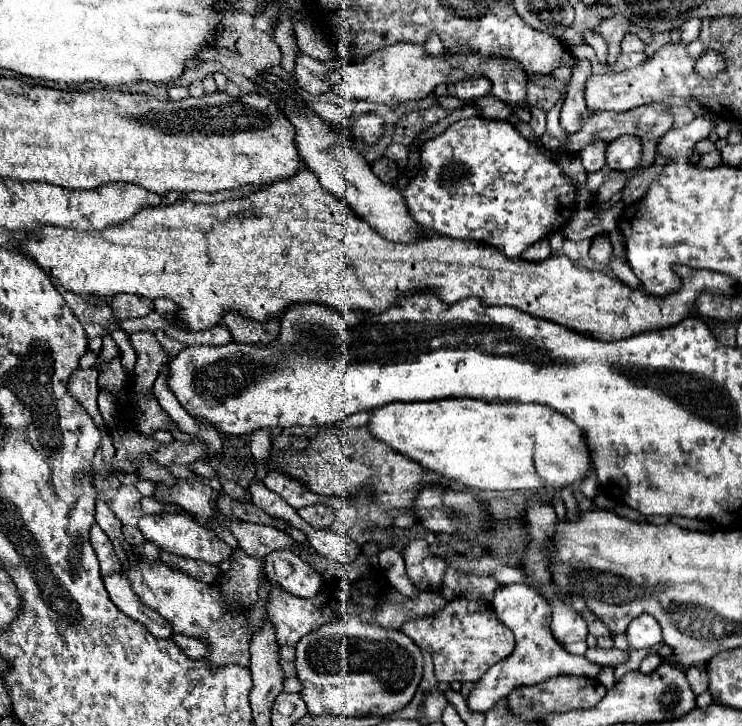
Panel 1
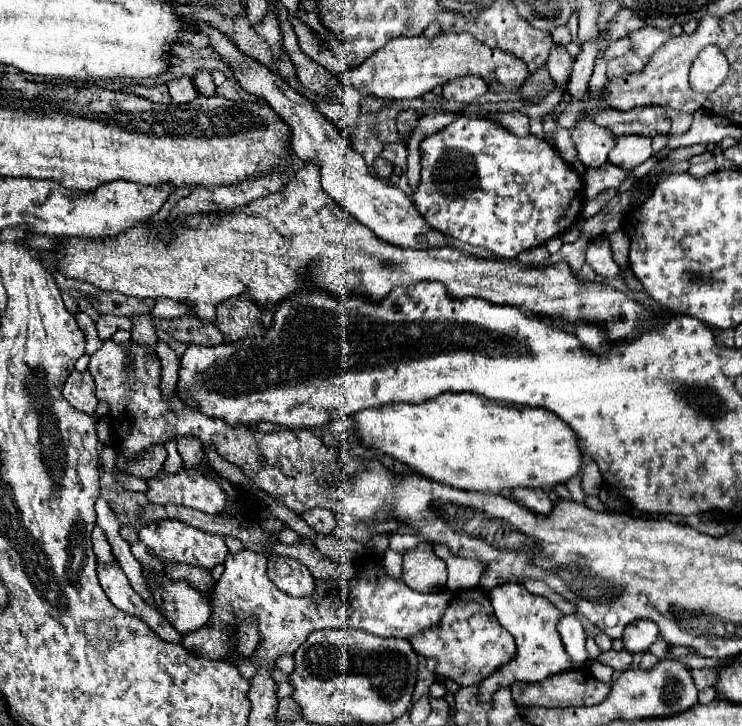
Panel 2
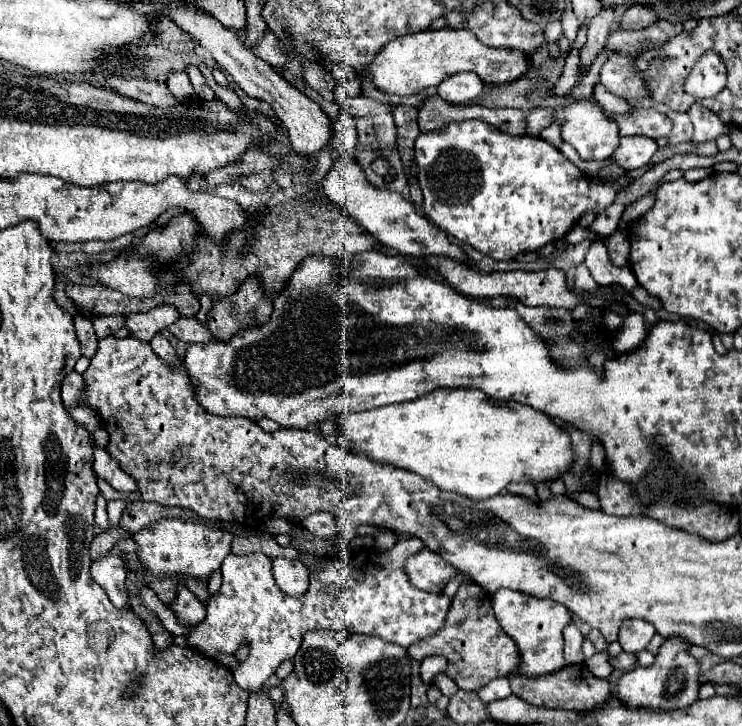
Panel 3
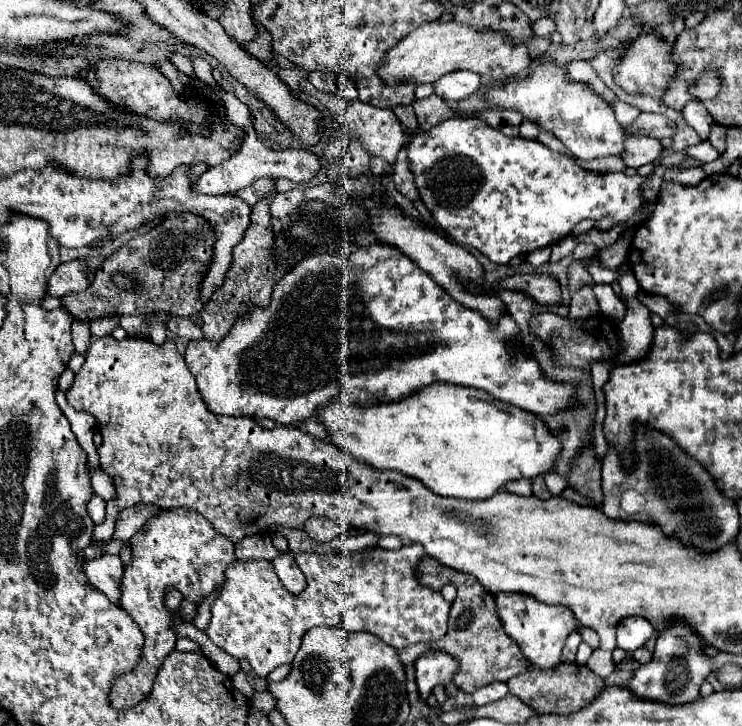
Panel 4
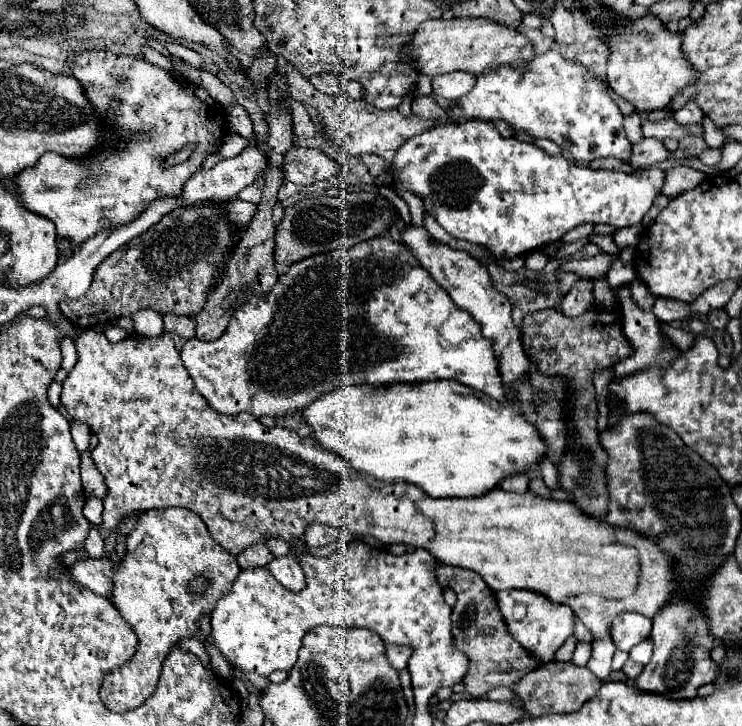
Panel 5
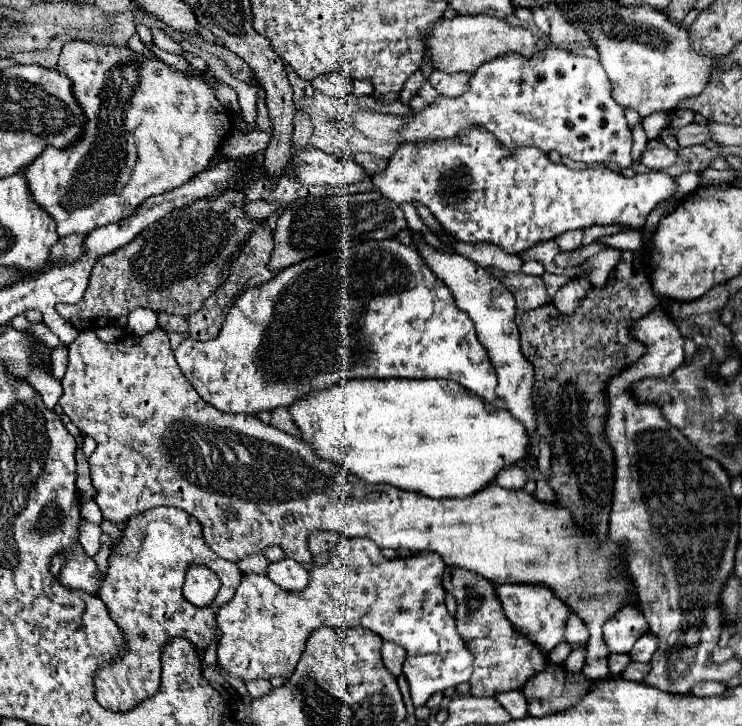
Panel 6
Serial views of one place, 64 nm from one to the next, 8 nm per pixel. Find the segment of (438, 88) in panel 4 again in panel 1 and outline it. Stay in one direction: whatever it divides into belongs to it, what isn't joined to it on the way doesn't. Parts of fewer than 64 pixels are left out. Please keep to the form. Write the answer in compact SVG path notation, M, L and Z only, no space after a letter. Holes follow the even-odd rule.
M484 76L460 80L460 82L448 86L448 96L454 96L462 102L474 102L476 98L482 98L488 92L490 92L490 82Z

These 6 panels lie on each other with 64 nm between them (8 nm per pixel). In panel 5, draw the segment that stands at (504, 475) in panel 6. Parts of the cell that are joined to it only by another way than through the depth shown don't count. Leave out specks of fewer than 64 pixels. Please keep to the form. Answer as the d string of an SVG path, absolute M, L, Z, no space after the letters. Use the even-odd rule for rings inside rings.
M510 474L500 482L500 488L508 492L526 492L528 490L528 476L526 474Z

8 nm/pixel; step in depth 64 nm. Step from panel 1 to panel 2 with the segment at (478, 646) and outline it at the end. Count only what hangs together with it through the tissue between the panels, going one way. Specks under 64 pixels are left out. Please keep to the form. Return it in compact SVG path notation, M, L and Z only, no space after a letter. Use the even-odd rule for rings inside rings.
M480 588L458 592L450 602L448 612L444 612L440 624L424 632L424 636L416 636L416 640L410 640L410 644L418 656L438 660L436 674L450 678L460 686L476 688L484 678L494 674L496 668L508 664L516 656L512 634L498 624L490 598L486 592L480 592Z

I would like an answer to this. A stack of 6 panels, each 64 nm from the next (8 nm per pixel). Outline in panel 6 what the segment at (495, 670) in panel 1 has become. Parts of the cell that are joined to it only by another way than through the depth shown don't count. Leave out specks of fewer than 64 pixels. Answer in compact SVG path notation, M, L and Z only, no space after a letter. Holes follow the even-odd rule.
M500 584L496 590L498 590L500 602L504 606L508 620L512 620L518 632L524 632L526 636L530 636L536 642L536 646L542 648L542 652L550 652L556 644L564 640L562 630L564 630L564 622L570 616L570 610L548 586L544 584Z

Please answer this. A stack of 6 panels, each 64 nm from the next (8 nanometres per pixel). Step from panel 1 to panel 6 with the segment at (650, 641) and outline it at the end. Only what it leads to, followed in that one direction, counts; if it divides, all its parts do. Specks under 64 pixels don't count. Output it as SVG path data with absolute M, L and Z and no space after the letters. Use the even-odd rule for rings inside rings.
M624 606L604 624L604 642L612 654L628 654L634 642L648 632L648 622L636 606Z

